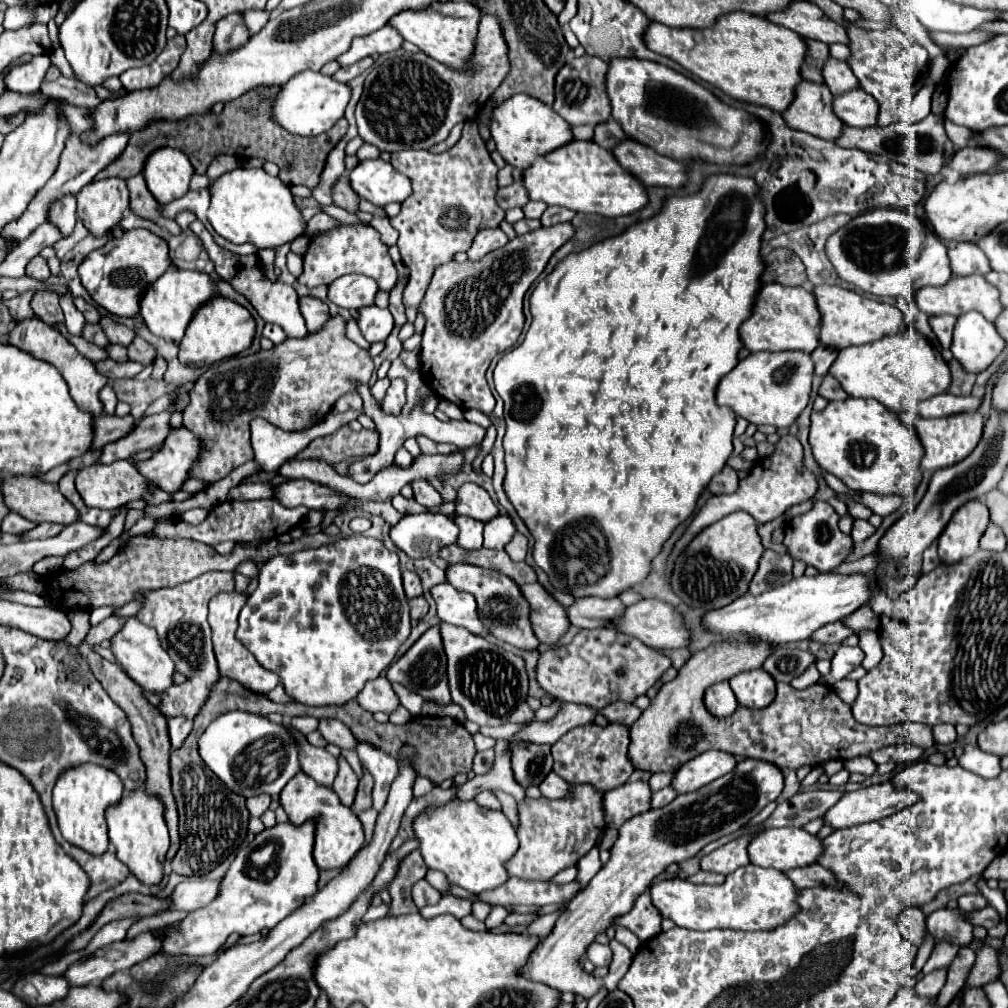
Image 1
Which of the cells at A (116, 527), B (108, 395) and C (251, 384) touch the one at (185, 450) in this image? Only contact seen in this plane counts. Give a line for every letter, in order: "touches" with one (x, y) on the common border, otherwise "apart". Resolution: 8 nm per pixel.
A: apart
B: apart
C: touches (199, 446)

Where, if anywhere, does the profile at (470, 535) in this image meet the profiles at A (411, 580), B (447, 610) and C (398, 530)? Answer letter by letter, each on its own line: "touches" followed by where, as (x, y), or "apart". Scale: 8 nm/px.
A: apart
B: apart
C: touches (457, 529)

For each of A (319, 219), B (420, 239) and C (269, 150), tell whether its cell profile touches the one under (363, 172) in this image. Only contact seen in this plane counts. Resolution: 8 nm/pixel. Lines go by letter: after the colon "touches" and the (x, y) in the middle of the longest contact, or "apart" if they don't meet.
A: apart
B: touches (406, 177)
C: apart

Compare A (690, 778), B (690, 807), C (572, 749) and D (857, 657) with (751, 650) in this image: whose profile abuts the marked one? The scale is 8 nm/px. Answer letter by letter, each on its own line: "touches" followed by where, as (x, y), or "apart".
A: touches (703, 753)
B: touches (765, 759)
C: touches (628, 749)
D: touches (825, 683)

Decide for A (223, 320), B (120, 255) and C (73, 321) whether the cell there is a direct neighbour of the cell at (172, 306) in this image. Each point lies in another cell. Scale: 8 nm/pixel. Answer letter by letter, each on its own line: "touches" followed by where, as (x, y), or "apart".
A: touches (193, 317)
B: touches (148, 288)
C: apart

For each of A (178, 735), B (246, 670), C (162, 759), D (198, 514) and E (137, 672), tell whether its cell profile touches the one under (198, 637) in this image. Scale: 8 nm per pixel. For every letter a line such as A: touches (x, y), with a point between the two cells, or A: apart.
A: touches (181, 715)
B: touches (211, 628)
C: touches (162, 713)
D: apart
E: touches (159, 640)

